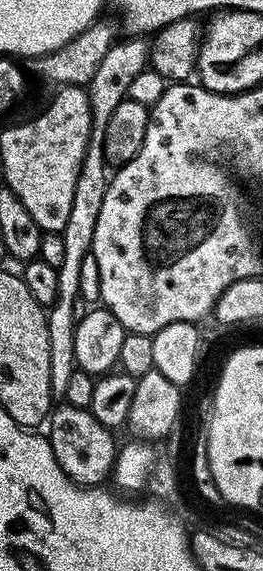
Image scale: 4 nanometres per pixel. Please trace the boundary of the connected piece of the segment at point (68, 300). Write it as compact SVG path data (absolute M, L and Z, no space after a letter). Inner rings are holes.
M130 36L113 45L106 52L92 81L86 87L91 108L91 132L87 142L86 156L83 158L82 168L79 170L78 182L75 185L73 207L70 217L66 222L66 228L62 232L64 242L64 262L58 268L58 300L49 309L48 335L50 336L50 378L51 392L55 401L63 401L63 398L72 382L72 376L76 373L76 357L74 356L74 332L77 319L74 316L74 304L80 290L82 270L84 262L87 263L91 253L94 227L97 224L98 214L101 212L102 200L105 198L105 188L108 183L108 161L104 154L105 130L110 122L110 116L118 104L124 102L128 96L129 86L149 65L150 44L142 36Z

